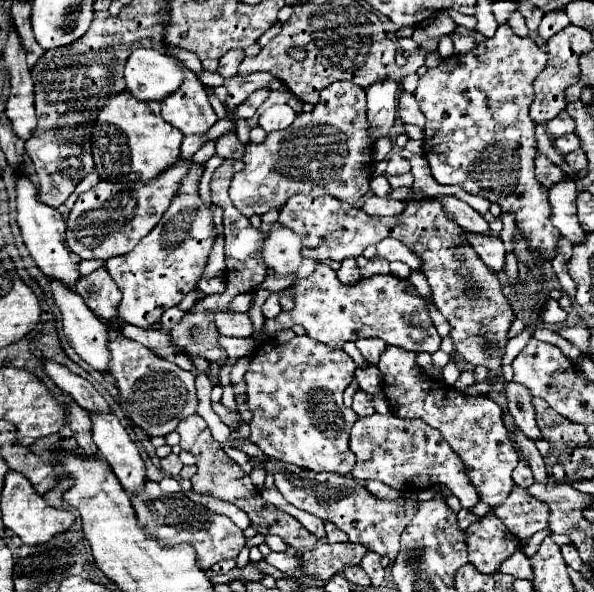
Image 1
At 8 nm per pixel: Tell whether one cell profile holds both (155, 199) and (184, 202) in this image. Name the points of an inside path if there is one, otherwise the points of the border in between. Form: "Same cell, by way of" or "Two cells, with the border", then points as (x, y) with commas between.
Two cells, with the border (133, 249), (163, 218), (165, 211), (167, 211), (173, 199), (177, 196), (177, 191), (181, 187), (181, 181), (189, 172), (192, 164)

